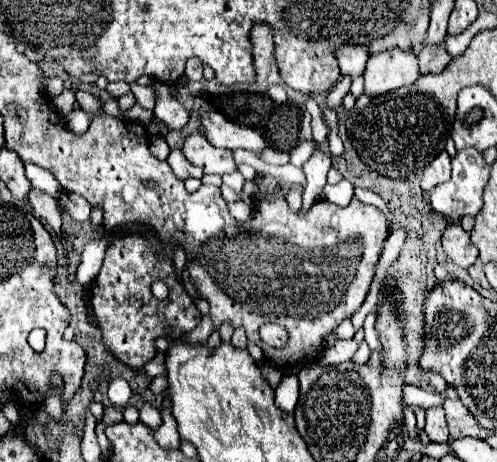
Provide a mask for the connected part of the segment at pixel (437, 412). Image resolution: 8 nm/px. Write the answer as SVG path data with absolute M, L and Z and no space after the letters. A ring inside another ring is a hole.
M441 406L427 408L425 410L425 418L427 418L425 432L429 434L431 442L447 442L449 440L449 432L447 432L447 422L445 422L443 408Z

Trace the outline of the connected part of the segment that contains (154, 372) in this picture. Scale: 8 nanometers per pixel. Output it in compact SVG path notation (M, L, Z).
M155 354L155 358L153 360L149 360L145 366L143 366L143 370L145 370L145 374L149 376L149 378L155 378L155 376L161 376L161 374L165 374L165 362L163 362L163 356L165 354Z

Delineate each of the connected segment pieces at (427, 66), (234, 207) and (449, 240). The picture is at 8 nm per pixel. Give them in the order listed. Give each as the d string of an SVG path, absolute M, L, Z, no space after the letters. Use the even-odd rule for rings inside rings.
M425 46L419 54L419 70L421 74L439 74L449 62L451 62L451 56L447 54L445 46Z
M231 202L229 204L229 212L233 214L235 220L239 222L247 222L251 218L251 206L245 202Z
M449 224L443 238L443 252L459 266L469 268L477 260L477 248L469 240L469 232L461 228L461 224Z

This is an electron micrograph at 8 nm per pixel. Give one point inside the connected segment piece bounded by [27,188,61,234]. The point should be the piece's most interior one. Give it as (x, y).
(47, 208)

